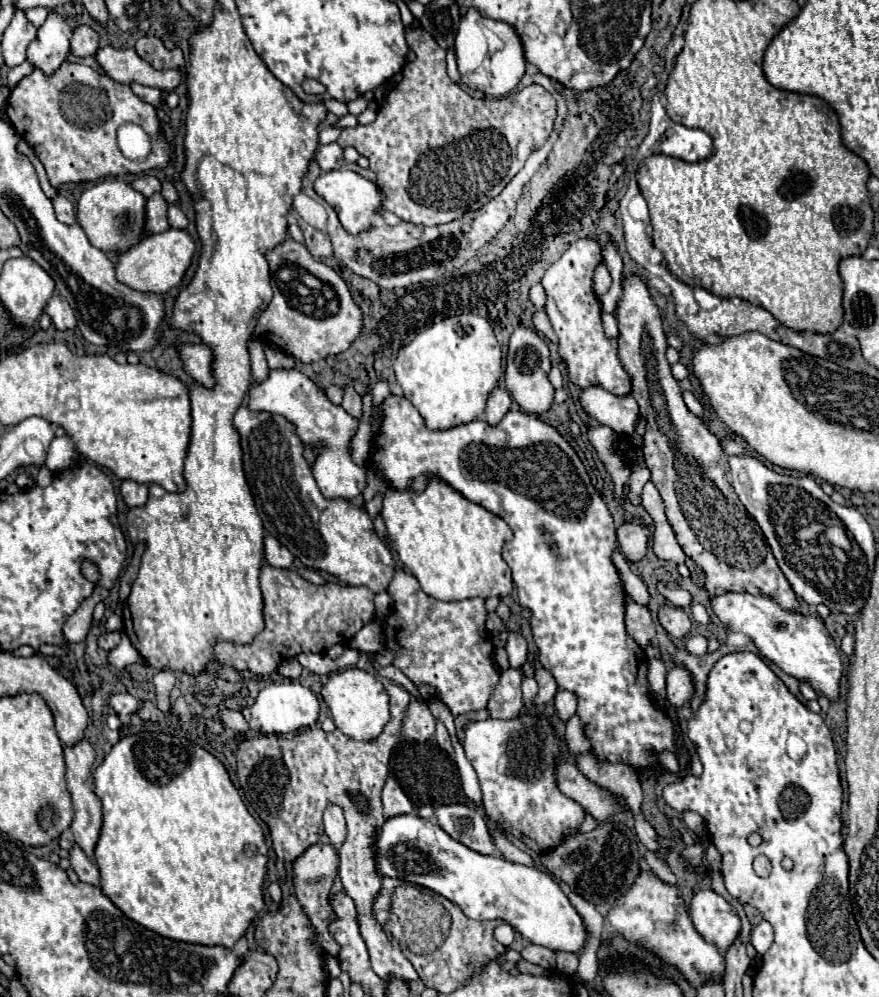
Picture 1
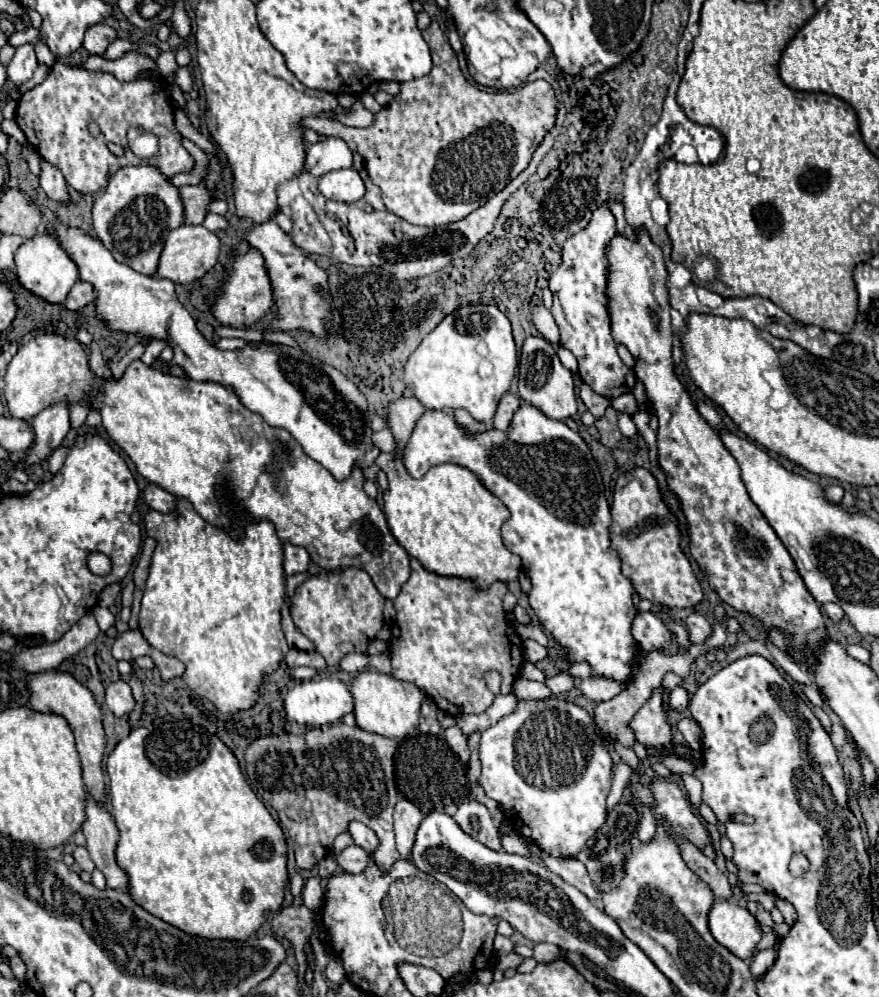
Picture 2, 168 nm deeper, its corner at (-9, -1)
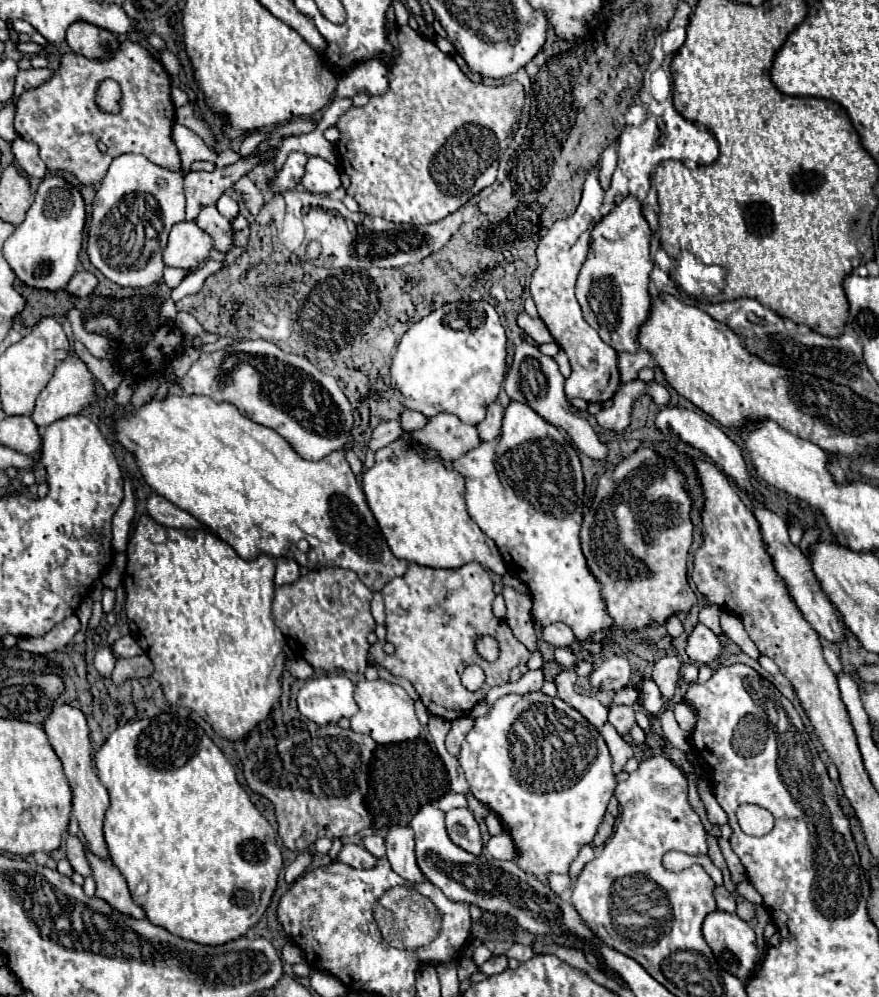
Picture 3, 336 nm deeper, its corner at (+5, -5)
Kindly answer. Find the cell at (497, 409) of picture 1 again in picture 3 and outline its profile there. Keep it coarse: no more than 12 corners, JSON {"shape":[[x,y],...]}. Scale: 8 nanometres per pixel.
{"shape":[[488,405],[486,417],[478,423],[480,441],[500,435],[504,407]]}

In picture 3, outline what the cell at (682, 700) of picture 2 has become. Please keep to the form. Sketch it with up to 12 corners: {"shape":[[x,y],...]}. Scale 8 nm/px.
{"shape":[[652,679],[642,685],[644,709],[658,715],[664,707],[664,697]]}

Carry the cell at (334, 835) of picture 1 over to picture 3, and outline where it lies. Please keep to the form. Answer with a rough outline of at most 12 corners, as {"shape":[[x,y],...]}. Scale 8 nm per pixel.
{"shape":[[380,835],[360,839],[360,845],[374,857],[384,857],[386,845]]}

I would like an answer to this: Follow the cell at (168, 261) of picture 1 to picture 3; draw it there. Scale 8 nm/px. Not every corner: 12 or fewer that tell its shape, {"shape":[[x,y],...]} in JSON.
{"shape":[[196,223],[172,227],[164,265],[194,271],[212,239]]}

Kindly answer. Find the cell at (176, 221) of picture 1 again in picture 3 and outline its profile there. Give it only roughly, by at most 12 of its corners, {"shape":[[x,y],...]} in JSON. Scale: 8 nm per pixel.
{"shape":[[214,205],[198,215],[198,227],[216,251],[236,249],[234,231]]}

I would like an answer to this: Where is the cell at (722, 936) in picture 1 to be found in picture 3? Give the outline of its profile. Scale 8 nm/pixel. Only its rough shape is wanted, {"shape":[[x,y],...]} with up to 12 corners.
{"shape":[[712,911],[702,933],[718,965],[746,981],[758,959],[754,929]]}

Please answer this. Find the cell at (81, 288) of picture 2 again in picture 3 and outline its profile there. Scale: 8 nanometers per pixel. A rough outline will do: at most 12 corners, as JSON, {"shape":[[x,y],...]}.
{"shape":[[78,271],[66,285],[74,297],[88,297],[96,277]]}

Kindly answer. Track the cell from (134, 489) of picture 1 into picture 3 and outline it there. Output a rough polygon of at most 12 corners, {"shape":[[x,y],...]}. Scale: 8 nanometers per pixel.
{"shape":[[152,493],[146,509],[166,527],[204,527],[190,513]]}

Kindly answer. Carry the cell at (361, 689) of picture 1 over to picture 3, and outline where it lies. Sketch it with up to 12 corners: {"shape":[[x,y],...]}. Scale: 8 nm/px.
{"shape":[[382,679],[356,683],[356,733],[378,745],[420,737],[414,699]]}

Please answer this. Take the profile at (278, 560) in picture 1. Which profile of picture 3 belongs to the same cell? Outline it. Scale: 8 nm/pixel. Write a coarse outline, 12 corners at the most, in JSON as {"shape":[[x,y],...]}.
{"shape":[[290,557],[276,559],[276,587],[294,583],[300,567]]}

